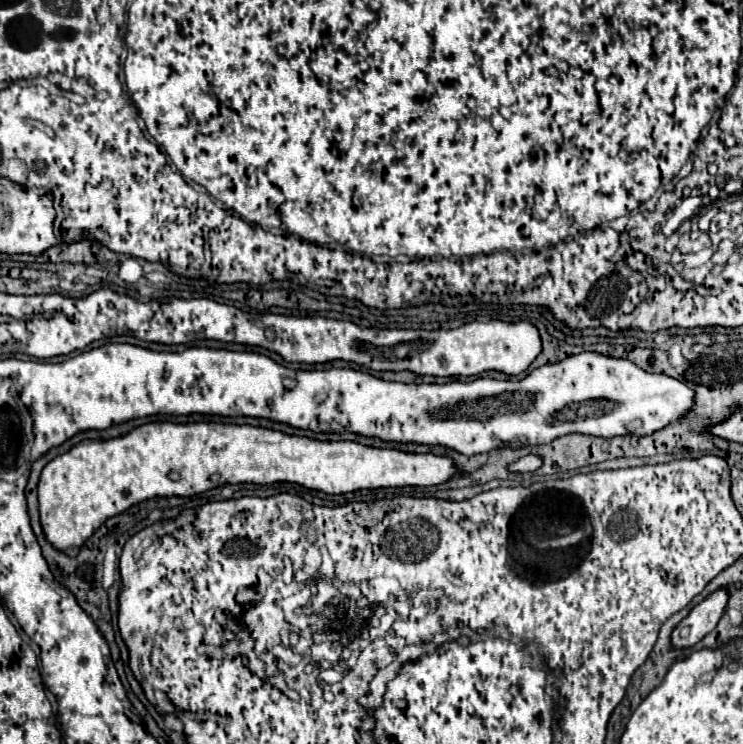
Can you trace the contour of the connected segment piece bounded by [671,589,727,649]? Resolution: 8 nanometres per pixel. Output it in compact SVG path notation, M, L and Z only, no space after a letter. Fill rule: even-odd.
M719 589L719 593L713 593L707 597L707 601L701 601L691 609L691 613L673 629L671 633L671 647L673 649L687 649L699 643L707 633L711 633L721 619L727 603L727 593Z

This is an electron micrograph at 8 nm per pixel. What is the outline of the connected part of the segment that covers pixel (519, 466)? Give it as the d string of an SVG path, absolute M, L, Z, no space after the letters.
M527 455L527 457L521 457L519 461L511 463L509 469L515 471L515 473L529 473L529 471L535 471L541 467L541 459L537 455Z

